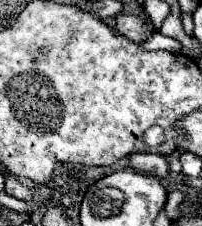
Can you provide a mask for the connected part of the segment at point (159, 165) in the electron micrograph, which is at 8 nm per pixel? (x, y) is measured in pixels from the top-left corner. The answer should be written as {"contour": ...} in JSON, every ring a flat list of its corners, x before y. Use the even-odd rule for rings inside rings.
{"contour":[[133,153,127,157,129,167,143,173,143,175,153,175,153,177,165,177,169,173,167,157,163,155,153,155,153,153]]}

